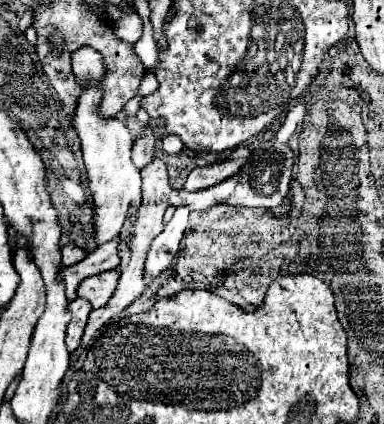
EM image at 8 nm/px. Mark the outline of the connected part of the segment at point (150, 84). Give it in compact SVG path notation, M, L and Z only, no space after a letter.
M146 73L144 79L142 79L142 83L140 83L138 95L148 95L148 93L156 91L156 87L158 87L158 81L156 81L155 75L153 73Z

